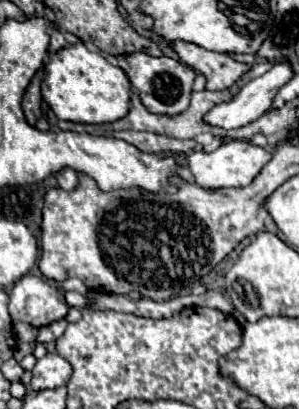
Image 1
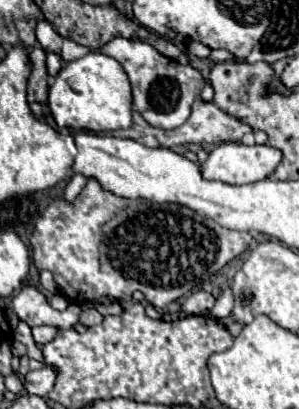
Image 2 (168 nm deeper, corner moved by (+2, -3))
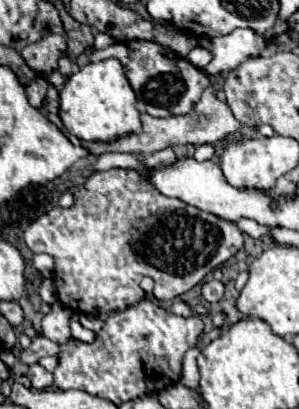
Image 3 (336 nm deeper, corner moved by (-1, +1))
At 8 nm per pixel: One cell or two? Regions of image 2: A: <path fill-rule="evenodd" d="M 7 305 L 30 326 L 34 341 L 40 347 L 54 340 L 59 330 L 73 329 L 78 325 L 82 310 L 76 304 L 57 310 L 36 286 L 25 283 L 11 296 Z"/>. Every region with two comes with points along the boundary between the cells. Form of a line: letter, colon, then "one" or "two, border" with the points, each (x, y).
A: two, border (30, 327), (48, 325), (54, 326), (58, 330)

